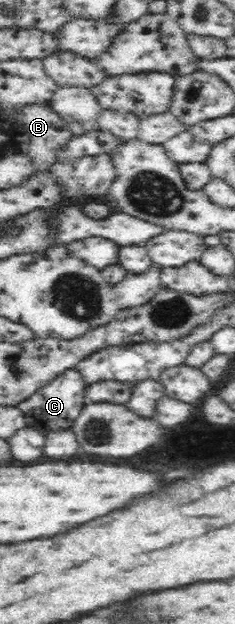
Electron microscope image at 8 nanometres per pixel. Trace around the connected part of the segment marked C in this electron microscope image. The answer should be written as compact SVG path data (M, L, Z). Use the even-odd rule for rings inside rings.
M72 367L70 370L64 370L48 384L36 390L30 398L24 399L22 403L18 404L18 407L26 414L26 424L40 428L44 434L62 428L70 429L75 418L80 414L81 408L87 403L85 399L87 385L82 373L76 367Z

